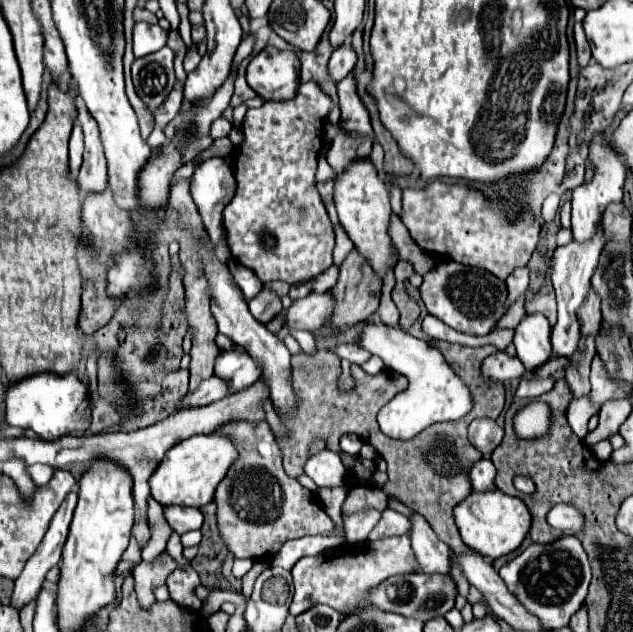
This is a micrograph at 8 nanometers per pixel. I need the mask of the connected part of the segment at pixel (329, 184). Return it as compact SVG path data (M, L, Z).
M334 179L332 181L326 181L326 183L318 183L318 191L320 191L320 197L326 205L326 211L330 215L330 221L332 223L338 223L338 215L336 215L336 207L334 207L334 199L332 199L332 191L334 191Z

